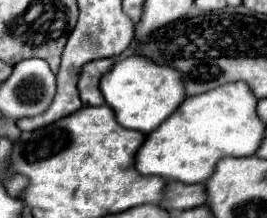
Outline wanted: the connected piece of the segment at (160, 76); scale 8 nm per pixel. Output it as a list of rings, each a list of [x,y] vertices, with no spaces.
[[[138,54],[118,60],[100,80],[100,90],[106,104],[116,112],[118,122],[124,128],[140,130],[144,134],[156,130],[186,98],[186,90],[182,90],[182,74],[178,74],[172,66],[158,66],[156,62],[150,62]]]

